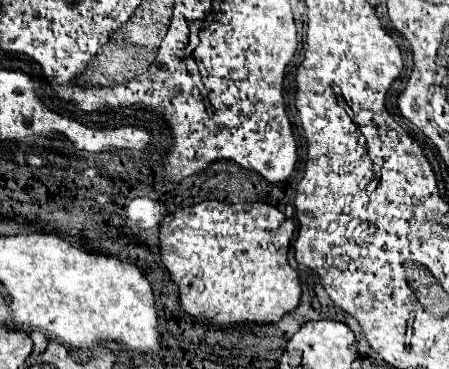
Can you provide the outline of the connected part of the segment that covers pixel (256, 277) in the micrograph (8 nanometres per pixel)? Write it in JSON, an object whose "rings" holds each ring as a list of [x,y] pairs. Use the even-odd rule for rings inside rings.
{"rings":[[[202,201],[190,207],[184,207],[176,213],[170,213],[162,219],[160,223],[160,251],[162,251],[162,263],[166,265],[166,269],[170,271],[172,281],[178,285],[178,295],[180,295],[180,305],[182,311],[192,315],[196,321],[200,323],[276,323],[280,321],[286,313],[292,313],[302,299],[302,281],[296,269],[292,269],[288,265],[288,247],[290,247],[290,239],[294,233],[294,221],[286,219],[284,213],[280,213],[278,209],[274,209],[272,205],[267,203],[227,203],[223,201]]]}

